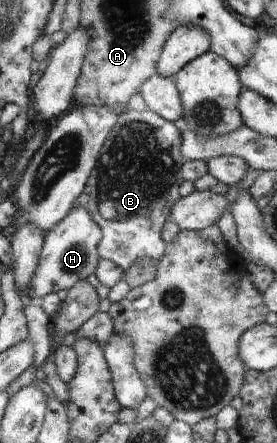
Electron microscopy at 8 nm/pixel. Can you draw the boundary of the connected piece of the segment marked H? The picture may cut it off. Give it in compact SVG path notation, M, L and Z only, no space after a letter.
M73 208L71 213L52 232L46 235L40 264L34 280L28 290L28 302L39 301L49 294L70 290L80 280L86 280L94 274L94 268L100 257L97 255L97 246L101 242L101 228L94 220L93 213L87 208Z

